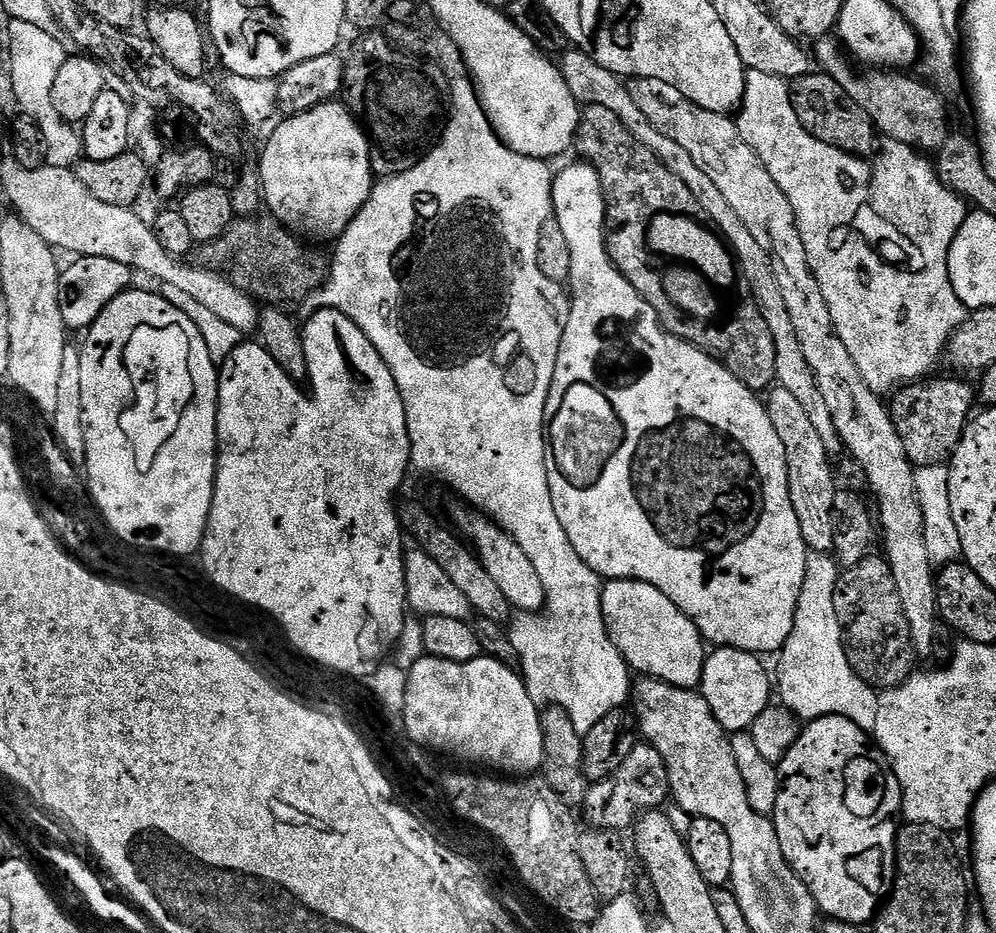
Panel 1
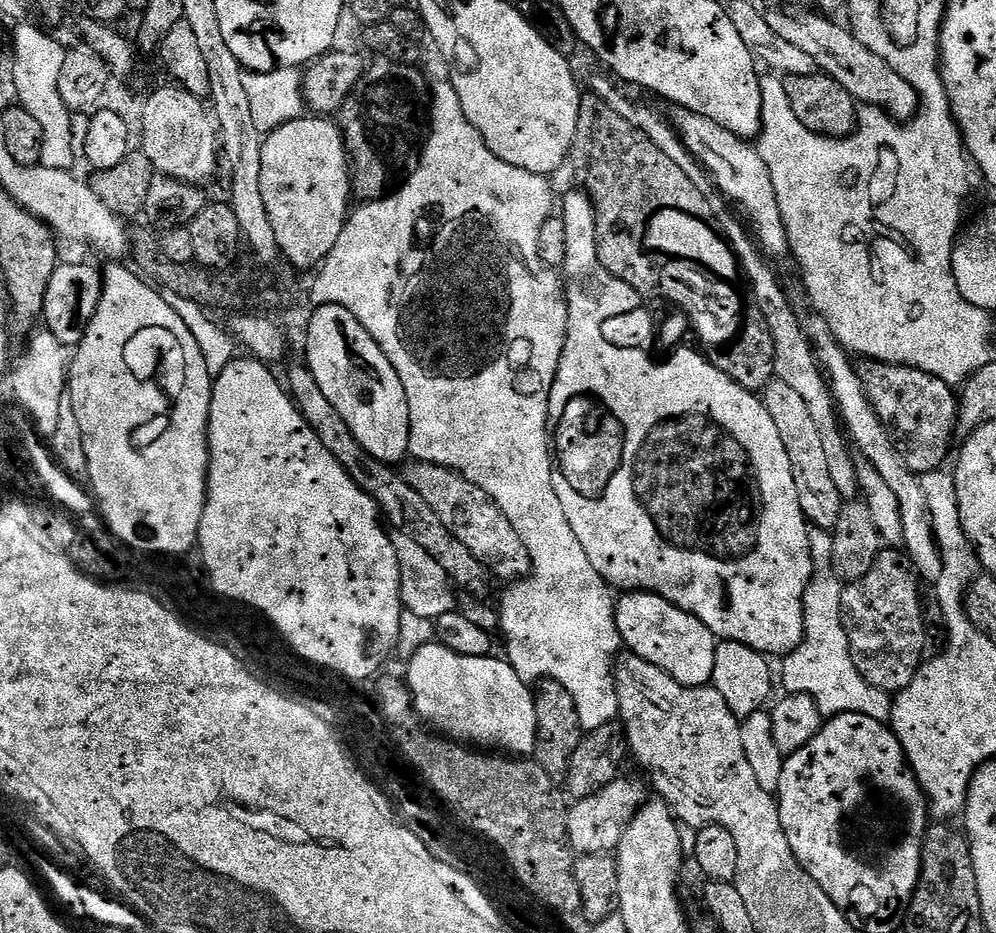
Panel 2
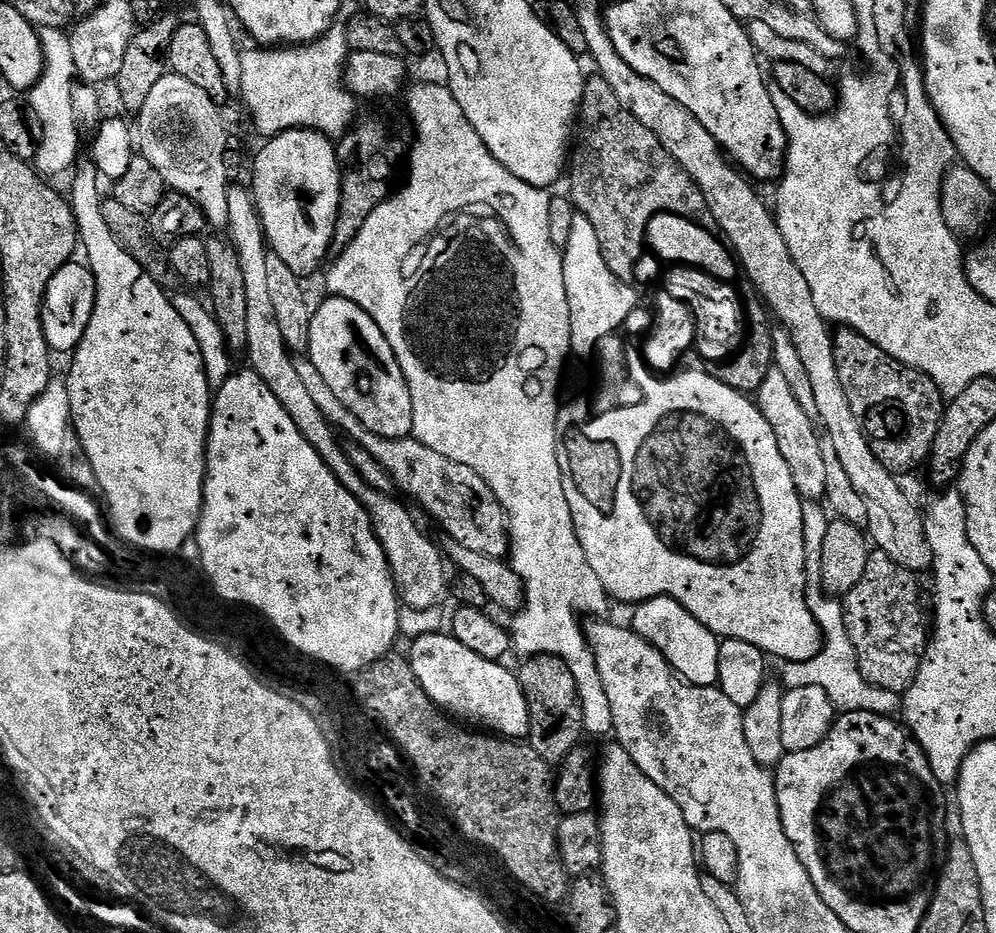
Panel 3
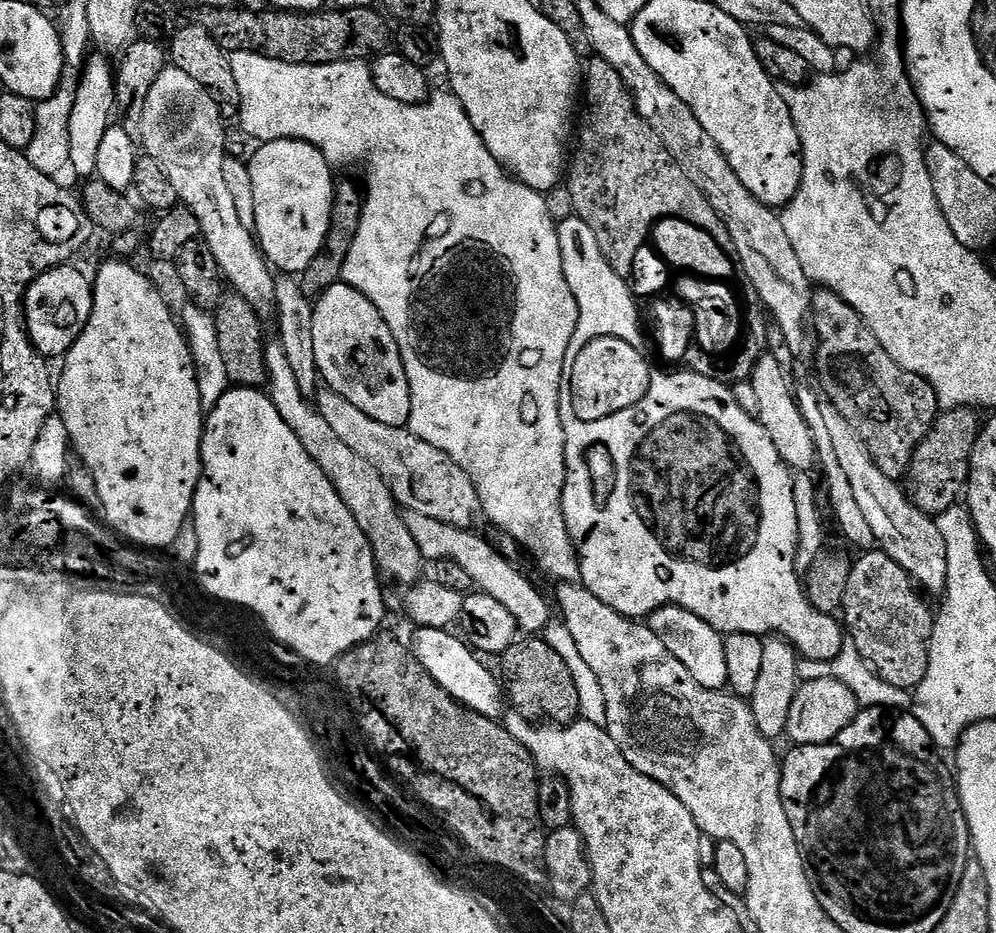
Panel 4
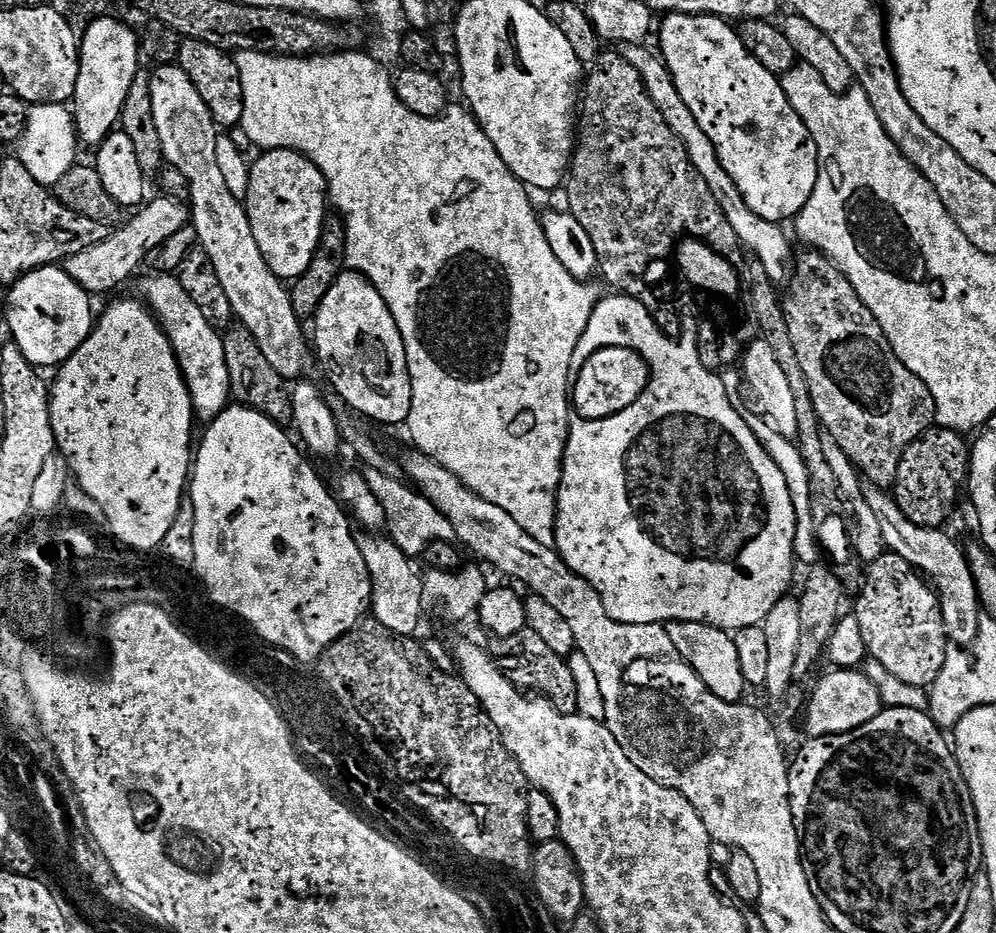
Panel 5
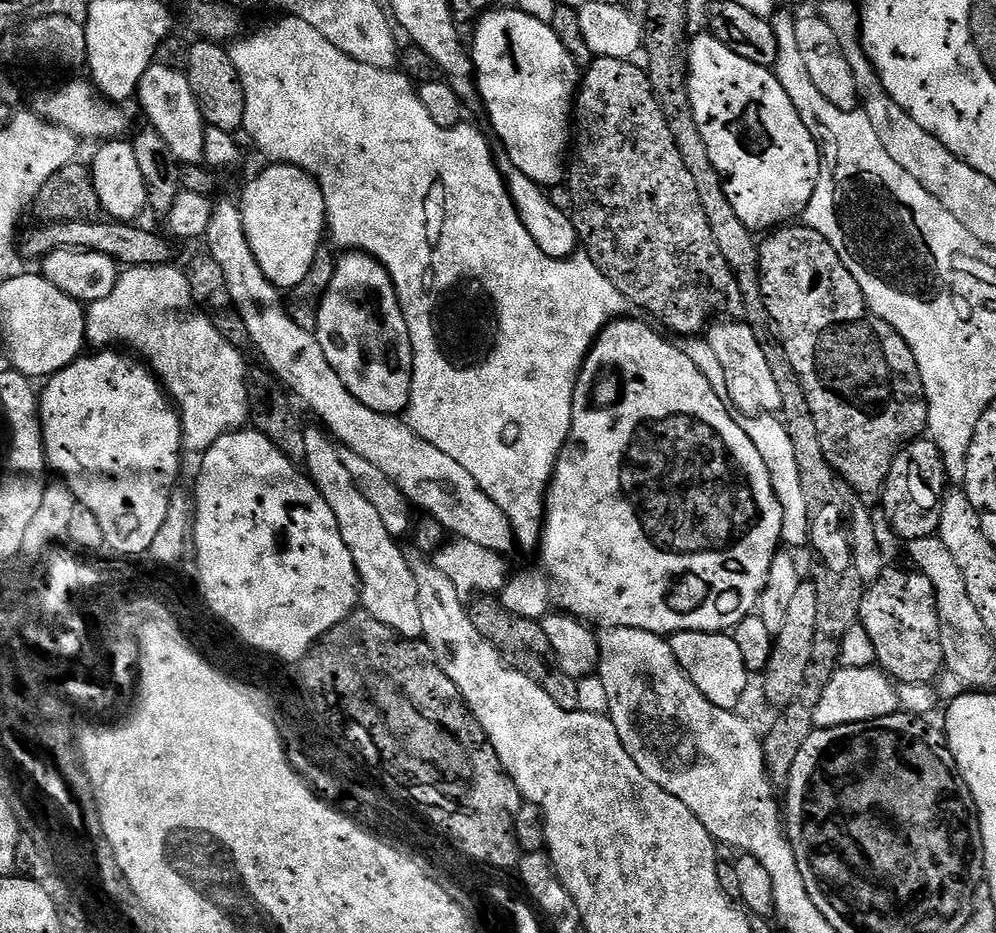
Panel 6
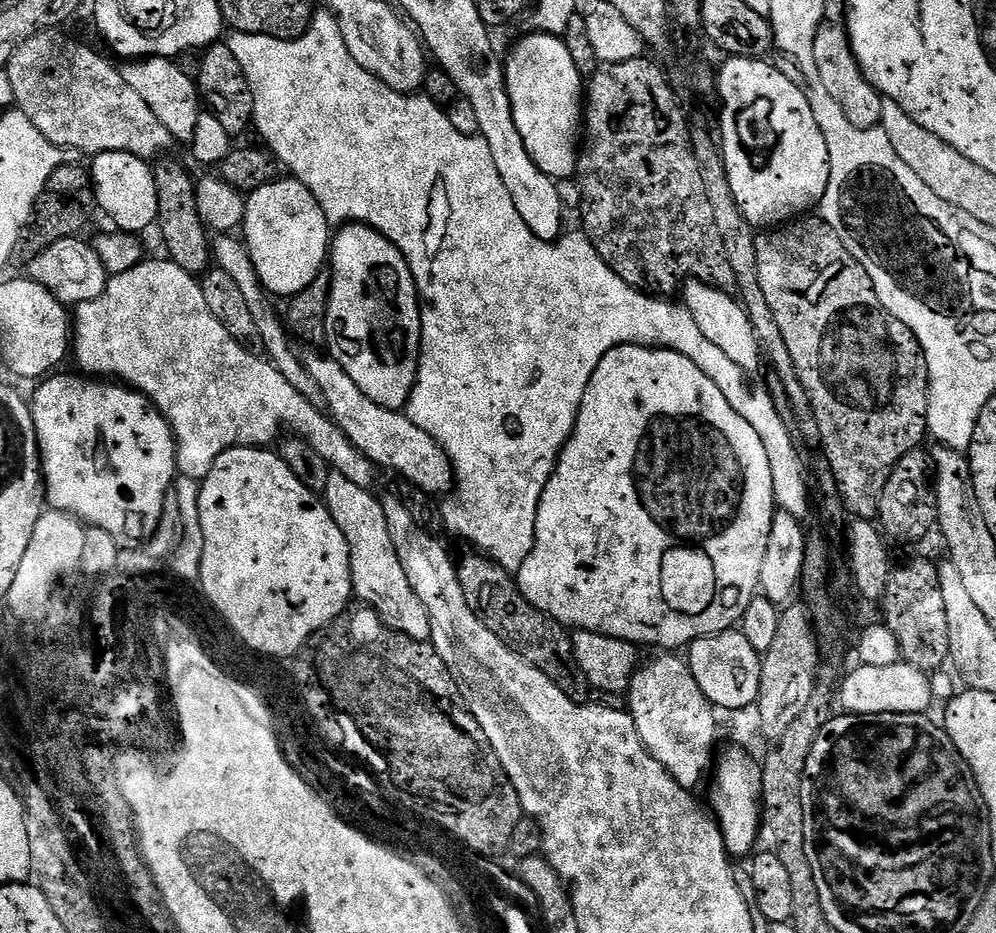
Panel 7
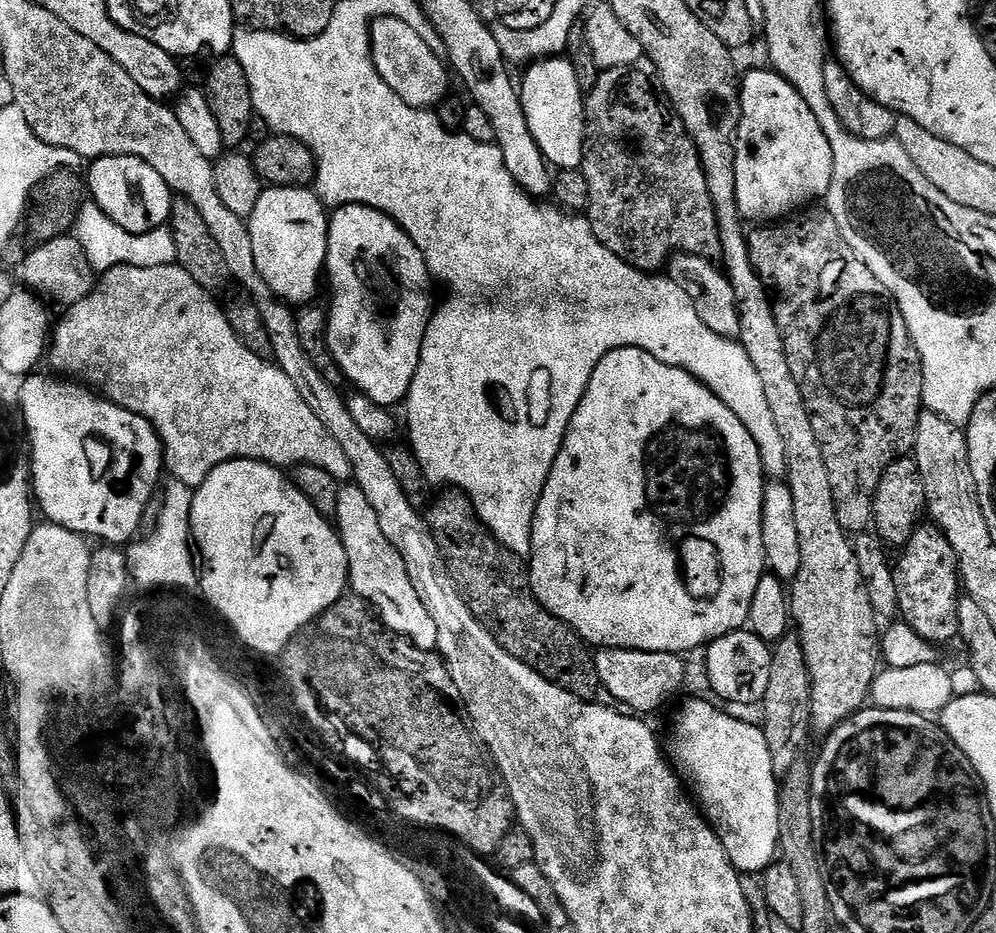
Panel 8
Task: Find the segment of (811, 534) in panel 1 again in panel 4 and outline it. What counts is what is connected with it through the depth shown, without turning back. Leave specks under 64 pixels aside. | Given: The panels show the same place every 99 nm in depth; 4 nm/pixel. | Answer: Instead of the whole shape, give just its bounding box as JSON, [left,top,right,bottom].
[750,354,818,474]

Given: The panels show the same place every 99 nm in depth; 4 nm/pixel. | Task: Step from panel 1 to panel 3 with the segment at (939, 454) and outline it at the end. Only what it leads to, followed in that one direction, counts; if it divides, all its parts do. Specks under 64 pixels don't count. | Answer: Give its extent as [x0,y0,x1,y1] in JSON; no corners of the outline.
[832,327,946,474]

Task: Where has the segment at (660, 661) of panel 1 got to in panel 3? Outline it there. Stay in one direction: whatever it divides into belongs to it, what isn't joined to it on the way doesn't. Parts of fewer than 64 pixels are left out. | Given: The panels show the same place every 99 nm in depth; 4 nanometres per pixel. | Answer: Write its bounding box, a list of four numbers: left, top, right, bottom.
[630,596,720,688]

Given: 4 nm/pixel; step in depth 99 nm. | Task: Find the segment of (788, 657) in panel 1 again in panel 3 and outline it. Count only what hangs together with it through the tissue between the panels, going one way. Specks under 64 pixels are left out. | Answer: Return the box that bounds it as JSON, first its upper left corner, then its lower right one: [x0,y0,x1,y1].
[783,500,902,716]

